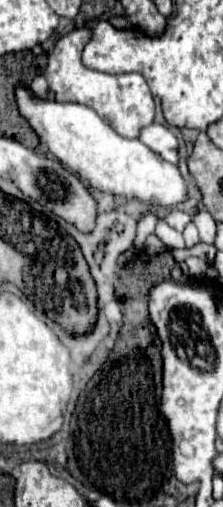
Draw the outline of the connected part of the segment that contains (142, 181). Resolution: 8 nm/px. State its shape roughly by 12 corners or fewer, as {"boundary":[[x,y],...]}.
{"boundary":[[17,87],[21,115],[93,189],[157,207],[189,199],[177,165],[91,107]]}

